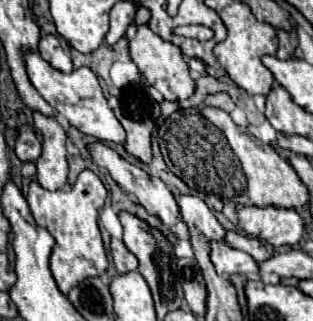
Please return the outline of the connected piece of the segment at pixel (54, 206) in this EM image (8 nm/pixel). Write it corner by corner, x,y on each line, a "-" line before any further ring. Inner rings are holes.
84,169
68,191
46,191
34,179
28,187
26,201
30,205
30,211
36,223
48,229
50,235
56,239
52,257
50,257
50,269
58,289
64,295
74,285
82,283
84,279
100,277
108,269
108,259
106,259
106,251
104,251
100,229
98,229
98,211
102,209
106,195
108,195
106,187
90,169

